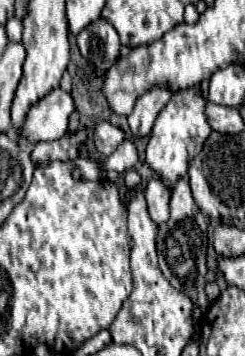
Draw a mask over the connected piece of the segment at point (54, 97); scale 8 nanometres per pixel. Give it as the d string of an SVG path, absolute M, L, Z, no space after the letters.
M52 89L48 97L40 99L28 111L22 135L32 143L62 139L68 131L68 121L74 109L76 105L70 93L62 89Z

